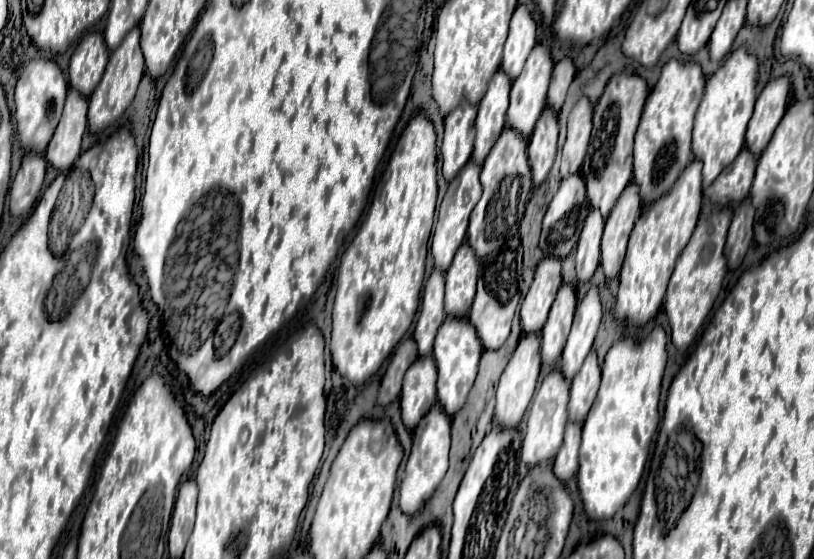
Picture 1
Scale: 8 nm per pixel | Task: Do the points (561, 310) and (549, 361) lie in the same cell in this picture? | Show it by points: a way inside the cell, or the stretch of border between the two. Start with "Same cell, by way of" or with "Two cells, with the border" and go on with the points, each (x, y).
Same cell, by way of (549, 345)

